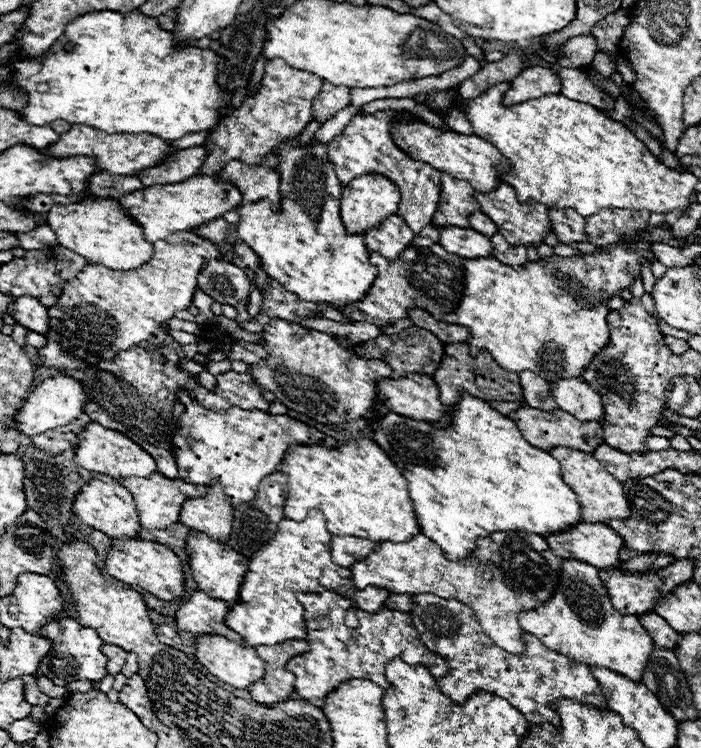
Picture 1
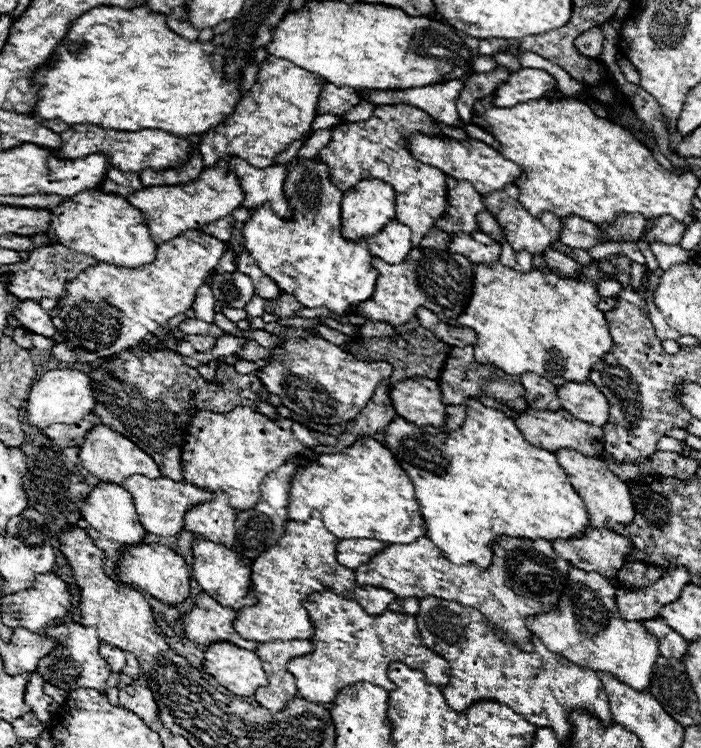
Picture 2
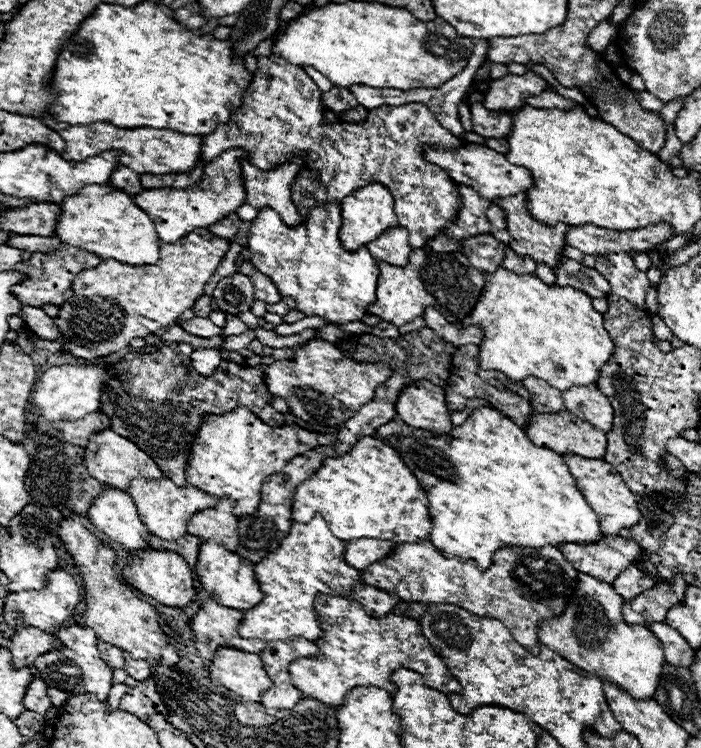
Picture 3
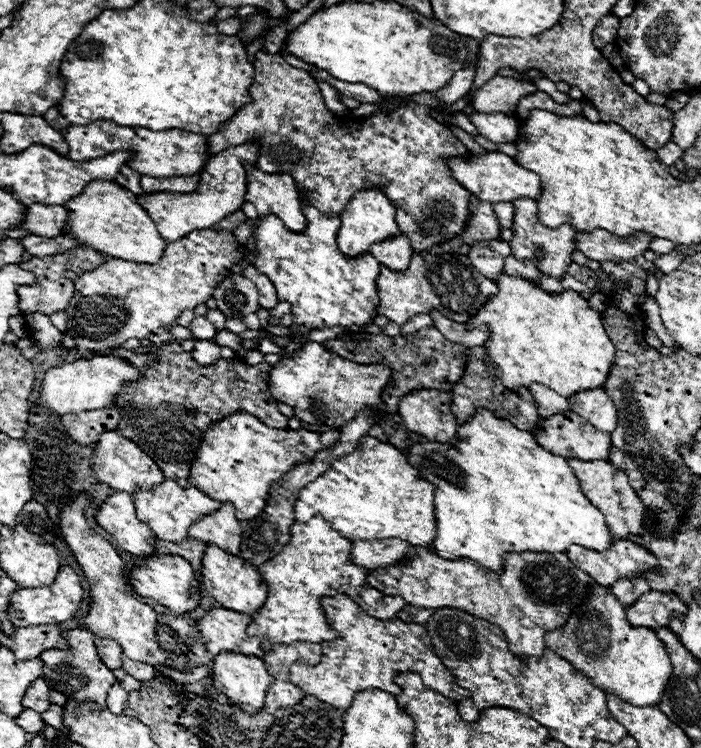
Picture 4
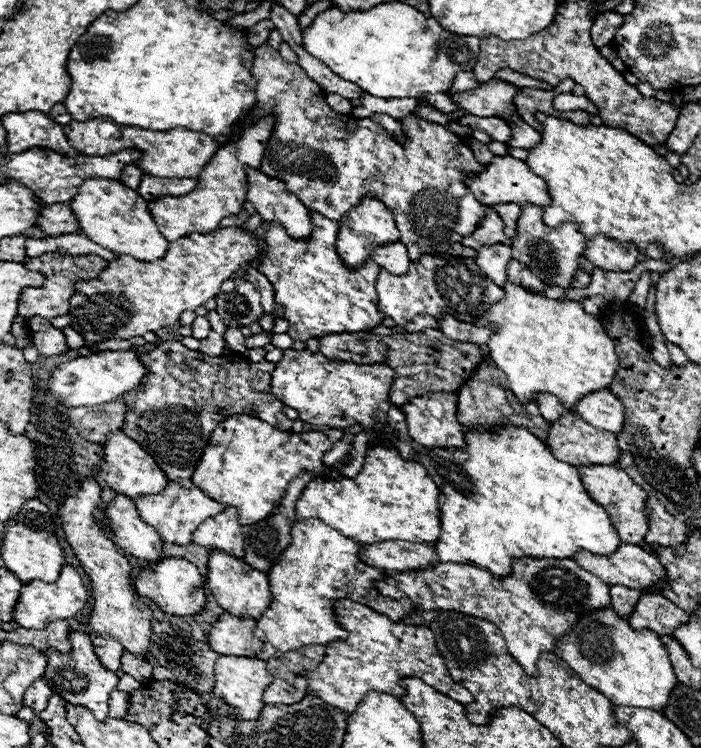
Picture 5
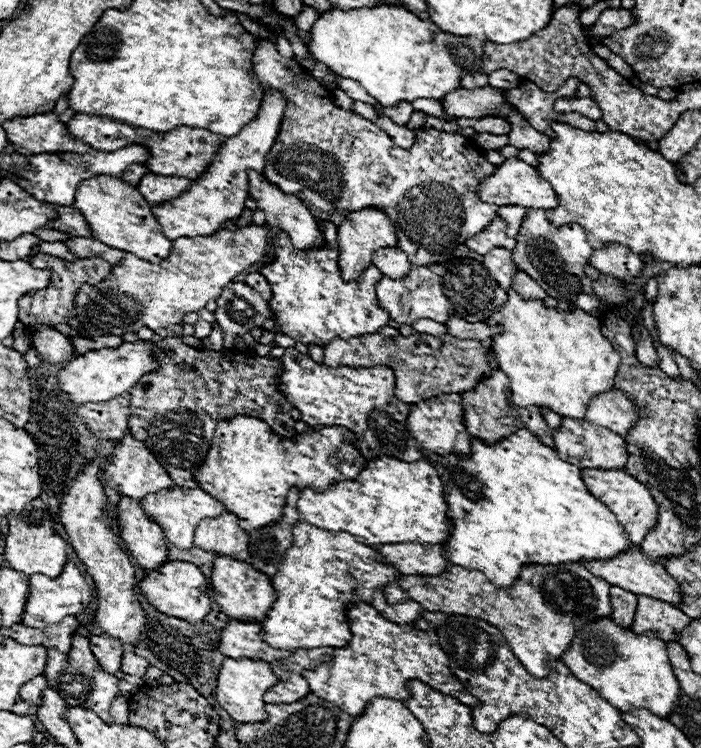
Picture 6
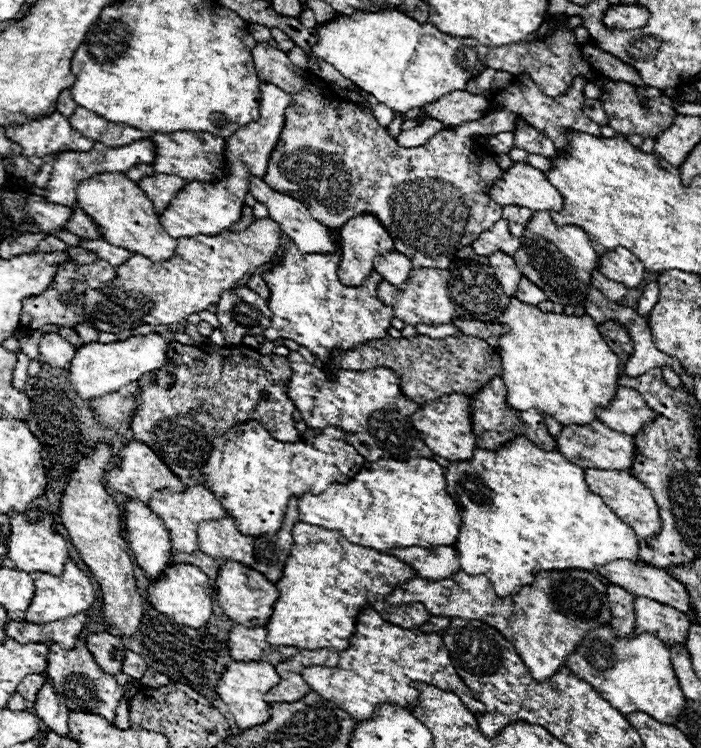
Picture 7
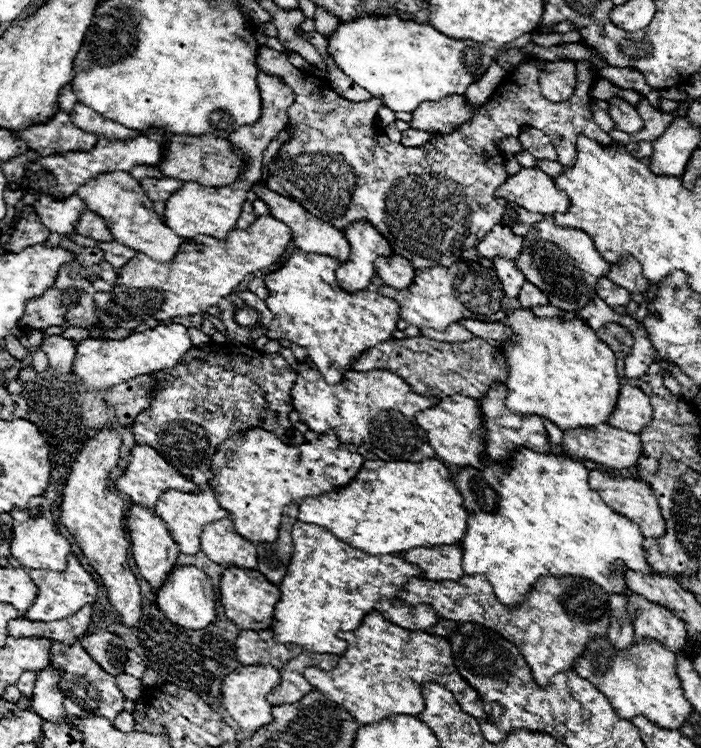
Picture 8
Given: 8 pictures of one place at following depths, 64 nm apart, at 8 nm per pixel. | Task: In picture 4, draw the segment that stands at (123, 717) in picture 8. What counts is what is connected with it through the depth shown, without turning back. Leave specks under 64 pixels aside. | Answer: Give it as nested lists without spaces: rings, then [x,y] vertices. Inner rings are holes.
[[[114,684],[112,688],[110,688],[110,694],[108,694],[108,710],[112,712],[112,714],[122,714],[124,712],[124,704],[126,704],[126,696],[128,696],[128,692],[120,686],[120,684]]]

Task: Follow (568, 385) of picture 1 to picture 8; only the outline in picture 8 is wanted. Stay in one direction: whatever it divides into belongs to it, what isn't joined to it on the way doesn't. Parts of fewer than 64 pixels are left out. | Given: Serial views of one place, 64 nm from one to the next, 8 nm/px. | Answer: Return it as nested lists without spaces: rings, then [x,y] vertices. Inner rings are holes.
[[[622,386],[620,396],[618,396],[618,404],[608,420],[608,424],[626,430],[626,432],[634,432],[640,434],[648,422],[652,420],[652,404],[650,398],[634,386]]]

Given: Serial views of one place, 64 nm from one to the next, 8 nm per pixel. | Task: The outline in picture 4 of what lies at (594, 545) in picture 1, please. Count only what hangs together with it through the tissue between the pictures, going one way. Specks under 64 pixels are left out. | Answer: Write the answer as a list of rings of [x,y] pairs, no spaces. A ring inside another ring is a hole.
[[[616,540],[612,548],[594,552],[588,548],[572,546],[566,554],[576,568],[588,572],[598,584],[612,586],[616,580],[632,580],[646,572],[658,572],[658,560],[642,546],[630,540]]]

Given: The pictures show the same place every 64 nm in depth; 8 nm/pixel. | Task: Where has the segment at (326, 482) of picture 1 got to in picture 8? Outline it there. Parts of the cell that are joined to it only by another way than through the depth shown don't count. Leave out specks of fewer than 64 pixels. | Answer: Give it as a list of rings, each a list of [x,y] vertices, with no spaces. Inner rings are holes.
[[[372,460],[372,466],[364,466],[352,484],[338,488],[336,492],[302,500],[298,506],[298,520],[304,524],[318,524],[338,536],[342,542],[356,550],[368,554],[398,554],[412,548],[432,548],[432,546],[454,546],[460,544],[468,528],[468,510],[464,508],[462,494],[450,478],[450,470],[438,460],[422,462],[384,462]]]

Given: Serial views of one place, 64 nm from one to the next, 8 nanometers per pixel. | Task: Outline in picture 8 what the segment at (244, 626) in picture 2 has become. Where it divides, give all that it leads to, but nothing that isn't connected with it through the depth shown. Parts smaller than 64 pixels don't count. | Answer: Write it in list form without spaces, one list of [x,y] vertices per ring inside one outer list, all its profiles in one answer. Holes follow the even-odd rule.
[[[316,524],[292,526],[294,556],[280,582],[282,600],[274,612],[274,640],[280,644],[298,644],[316,654],[342,656],[348,642],[338,638],[338,632],[352,632],[360,626],[368,612],[380,612],[386,620],[406,630],[426,630],[440,618],[432,606],[406,606],[396,600],[396,594],[410,578],[422,578],[416,564],[406,562],[402,556],[372,556],[344,544],[326,528]]]

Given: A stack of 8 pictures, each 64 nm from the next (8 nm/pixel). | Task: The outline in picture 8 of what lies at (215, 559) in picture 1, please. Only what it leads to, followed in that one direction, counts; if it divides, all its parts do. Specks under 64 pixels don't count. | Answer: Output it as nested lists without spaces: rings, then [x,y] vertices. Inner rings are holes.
[[[226,568],[220,580],[220,602],[226,616],[244,630],[268,630],[274,620],[274,608],[280,602],[282,592],[270,584],[260,572],[244,572],[240,568]]]

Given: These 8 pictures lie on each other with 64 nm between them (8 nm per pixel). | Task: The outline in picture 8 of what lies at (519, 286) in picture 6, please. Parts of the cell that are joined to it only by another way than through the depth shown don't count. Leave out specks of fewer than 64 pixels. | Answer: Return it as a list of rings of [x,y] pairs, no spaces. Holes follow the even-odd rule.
[[[524,282],[524,288],[520,290],[518,300],[520,300],[520,304],[522,304],[524,308],[532,308],[532,306],[546,306],[546,304],[548,304],[546,294],[544,294],[540,288],[536,288],[534,284],[530,284],[530,282]]]

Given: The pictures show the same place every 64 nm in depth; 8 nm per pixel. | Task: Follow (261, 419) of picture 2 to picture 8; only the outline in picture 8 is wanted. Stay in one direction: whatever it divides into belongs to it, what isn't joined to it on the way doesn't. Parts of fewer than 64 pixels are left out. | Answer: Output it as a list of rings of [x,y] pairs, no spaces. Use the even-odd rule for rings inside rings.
[[[252,428],[240,432],[236,438],[224,440],[216,458],[212,458],[212,472],[216,472],[216,476],[208,484],[216,500],[228,510],[236,532],[250,542],[264,544],[278,538],[282,512],[290,502],[300,504],[304,498],[316,498],[340,486],[348,486],[362,464],[364,458],[356,448],[352,444],[340,444],[334,432],[320,434],[318,440],[308,444],[288,446],[272,432]]]

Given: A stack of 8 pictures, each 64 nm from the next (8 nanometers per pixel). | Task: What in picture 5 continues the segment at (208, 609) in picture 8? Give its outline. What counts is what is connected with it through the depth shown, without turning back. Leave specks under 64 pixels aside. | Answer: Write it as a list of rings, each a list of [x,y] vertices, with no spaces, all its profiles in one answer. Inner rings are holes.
[[[164,558],[156,564],[148,564],[146,568],[142,568],[140,576],[134,580],[134,588],[140,596],[154,600],[166,614],[172,614],[172,616],[200,614],[204,610],[204,604],[206,604],[204,578],[194,564],[188,564],[188,560]]]

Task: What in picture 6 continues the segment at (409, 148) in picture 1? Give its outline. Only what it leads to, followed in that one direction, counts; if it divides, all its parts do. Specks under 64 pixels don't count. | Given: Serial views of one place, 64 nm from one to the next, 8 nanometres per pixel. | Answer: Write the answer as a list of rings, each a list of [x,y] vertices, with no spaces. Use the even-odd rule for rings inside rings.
[[[508,158],[502,166],[498,166],[496,174],[480,184],[478,196],[480,196],[480,200],[486,200],[488,204],[498,204],[498,206],[518,204],[518,206],[542,208],[542,210],[550,210],[550,208],[558,206],[558,196],[552,190],[552,186],[544,178],[540,178],[536,168],[524,164],[522,160],[516,160],[516,158]]]

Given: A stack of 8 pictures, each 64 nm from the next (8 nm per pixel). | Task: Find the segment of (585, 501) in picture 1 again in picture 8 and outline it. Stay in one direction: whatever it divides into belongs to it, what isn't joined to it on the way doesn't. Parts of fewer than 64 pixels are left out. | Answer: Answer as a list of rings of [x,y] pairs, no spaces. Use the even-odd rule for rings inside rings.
[[[590,470],[590,488],[596,490],[618,514],[634,520],[646,538],[660,538],[666,532],[658,500],[652,488],[640,480],[612,480]]]

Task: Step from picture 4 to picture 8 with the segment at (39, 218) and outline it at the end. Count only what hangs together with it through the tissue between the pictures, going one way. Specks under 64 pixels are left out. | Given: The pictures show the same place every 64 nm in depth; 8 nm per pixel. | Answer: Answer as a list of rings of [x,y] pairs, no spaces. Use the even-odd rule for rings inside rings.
[[[86,210],[84,216],[80,216],[76,228],[78,228],[78,234],[90,236],[90,238],[100,240],[100,242],[110,242],[110,240],[114,240],[114,238],[112,238],[112,232],[110,232],[108,226],[106,226],[106,222],[104,222],[100,216],[96,216],[94,212],[90,212],[90,210]]]

